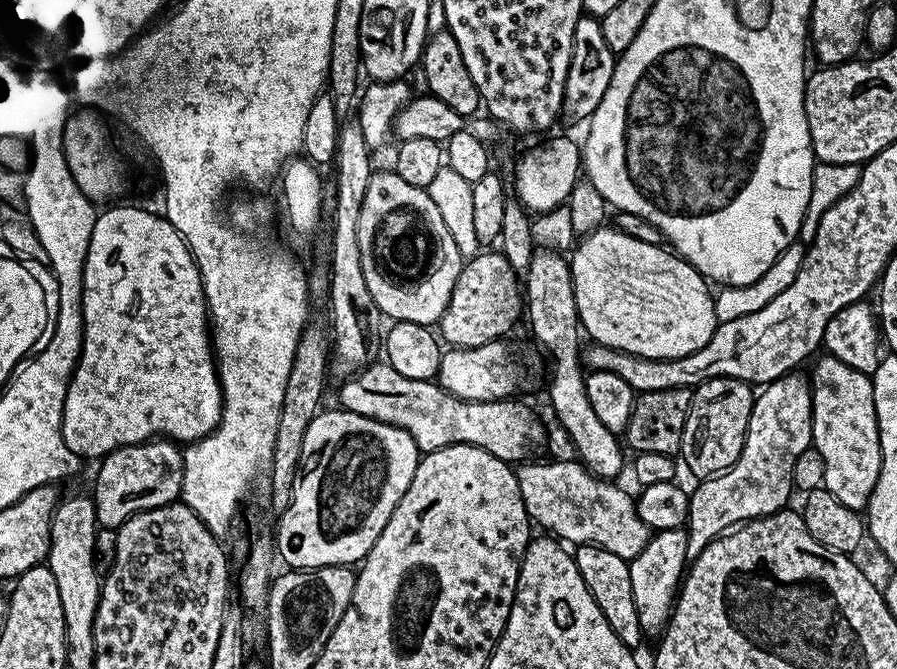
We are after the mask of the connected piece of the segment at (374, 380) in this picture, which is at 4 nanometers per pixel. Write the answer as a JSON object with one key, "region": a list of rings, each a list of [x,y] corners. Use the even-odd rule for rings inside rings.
{"region":[[[386,362],[369,363],[367,368],[360,369],[341,384],[344,385],[340,388],[339,407],[343,411],[369,416],[406,430],[421,453],[451,444],[469,444],[495,456],[524,456],[528,443],[536,444],[544,436],[539,418],[532,416],[526,405],[519,404],[519,399],[463,400],[441,388],[439,383],[406,378]]]}

